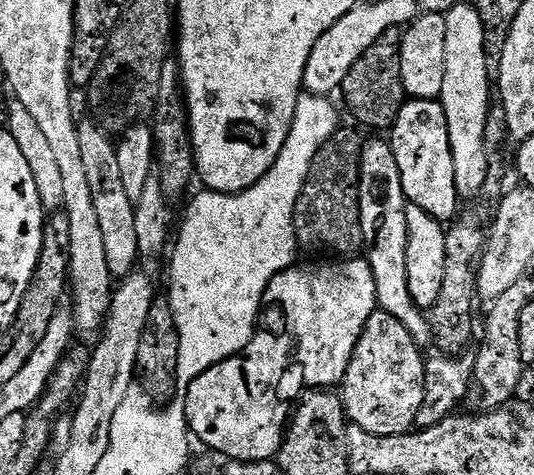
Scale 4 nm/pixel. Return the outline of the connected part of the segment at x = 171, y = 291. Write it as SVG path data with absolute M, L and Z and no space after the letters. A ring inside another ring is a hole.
M301 96L294 111L290 135L286 135L286 143L278 159L270 167L270 171L266 171L266 175L262 175L262 179L254 183L254 187L241 193L200 191L189 203L188 210L184 213L184 222L181 225L179 222L178 225L180 238L177 239L176 250L172 253L172 274L168 277L166 294L180 336L177 386L186 387L198 375L228 357L235 357L252 342L264 304L264 293L279 278L280 272L291 269L297 260L298 246L294 227L296 204L318 151L322 151L324 144L342 125L339 111L330 102L328 97Z

